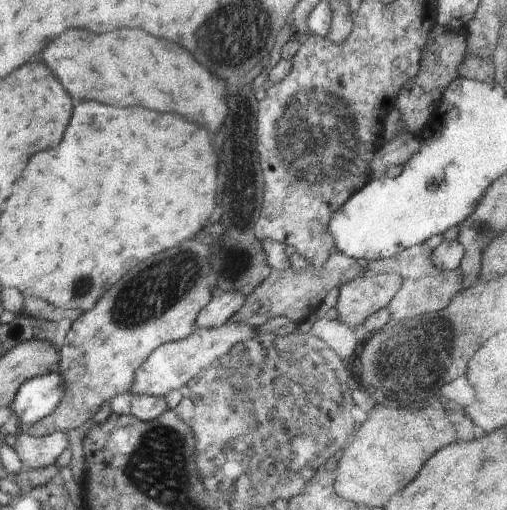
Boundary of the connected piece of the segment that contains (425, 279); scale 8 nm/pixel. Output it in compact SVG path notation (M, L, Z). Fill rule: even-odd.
M423 241L419 245L403 249L397 255L369 261L367 271L375 274L394 273L402 278L401 289L395 293L387 307L390 319L401 321L442 310L450 304L453 296L462 290L463 270L440 270L432 263L432 251L426 241Z

